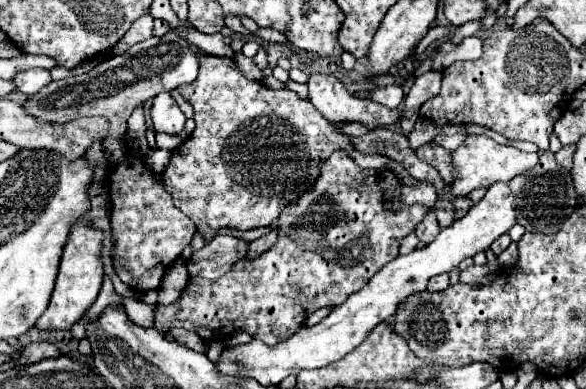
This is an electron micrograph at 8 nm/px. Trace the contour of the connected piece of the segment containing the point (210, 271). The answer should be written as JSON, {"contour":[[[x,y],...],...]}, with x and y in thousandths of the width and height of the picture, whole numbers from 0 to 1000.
{"contour":[[[370,604],[319,666],[319,697],[326,712],[370,717],[384,707],[401,671],[415,666],[422,656],[422,640],[425,630],[415,614]]]}

